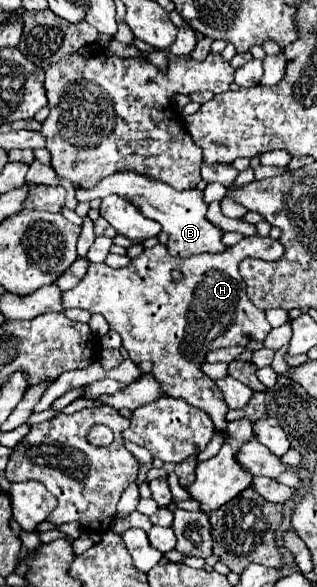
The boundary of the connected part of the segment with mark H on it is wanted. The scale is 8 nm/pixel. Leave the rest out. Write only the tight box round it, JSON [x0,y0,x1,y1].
[63,236,285,430]

